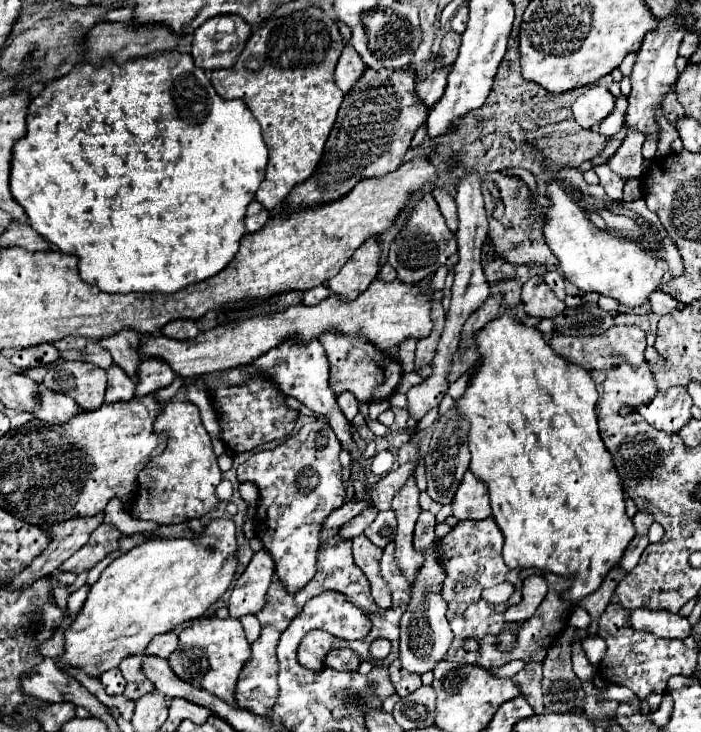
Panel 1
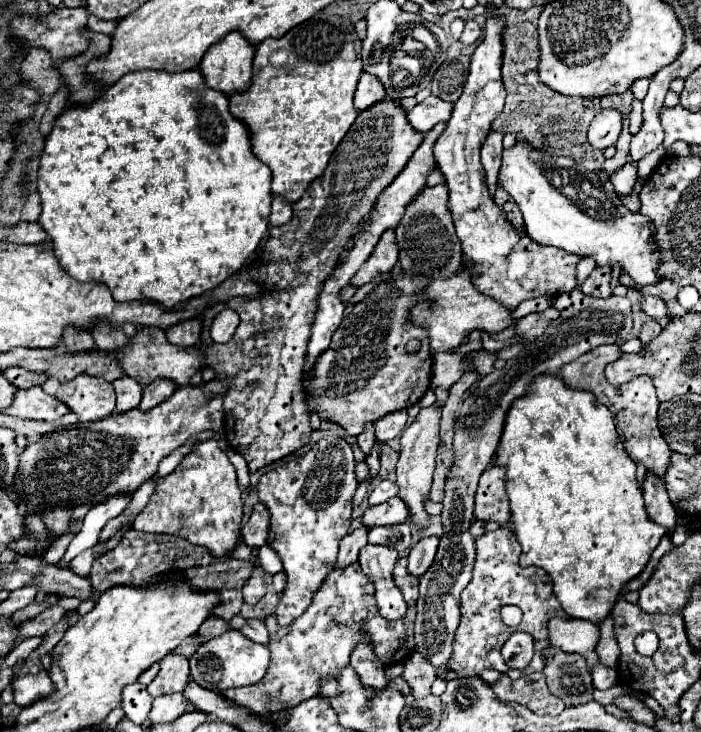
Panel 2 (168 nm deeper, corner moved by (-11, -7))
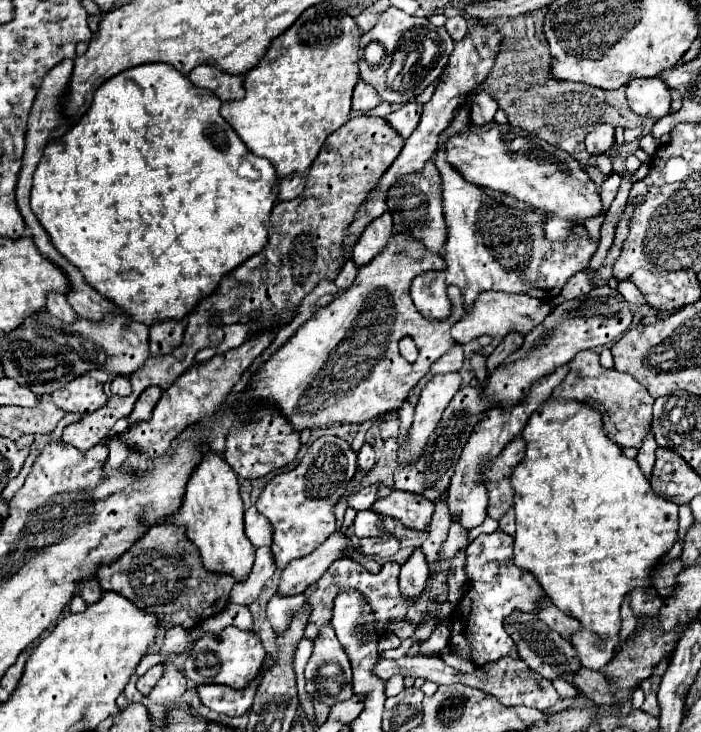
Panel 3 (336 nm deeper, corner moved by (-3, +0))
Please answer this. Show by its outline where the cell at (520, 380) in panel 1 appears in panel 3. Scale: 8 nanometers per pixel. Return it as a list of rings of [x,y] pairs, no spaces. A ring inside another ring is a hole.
[[[548,399],[544,401],[544,405],[532,413],[532,417],[528,419],[528,425],[522,431],[522,437],[526,441],[526,457],[524,461],[514,469],[512,475],[512,487],[516,491],[514,495],[514,511],[516,511],[516,535],[514,535],[514,563],[532,573],[540,587],[544,589],[544,593],[552,599],[552,603],[568,613],[570,617],[580,621],[580,633],[572,633],[570,635],[570,643],[576,649],[576,655],[580,659],[580,663],[588,669],[600,671],[612,657],[616,647],[620,645],[620,605],[622,599],[628,591],[632,591],[634,587],[652,587],[652,575],[660,565],[660,559],[672,549],[672,545],[678,541],[678,505],[672,501],[666,501],[664,497],[656,495],[650,487],[650,481],[644,477],[644,473],[640,471],[638,463],[624,457],[620,447],[614,441],[608,441],[608,437],[604,437],[602,433],[602,419],[596,413],[596,409],[588,407],[588,405],[580,405],[576,401],[566,403],[566,401],[558,401],[558,399]]]

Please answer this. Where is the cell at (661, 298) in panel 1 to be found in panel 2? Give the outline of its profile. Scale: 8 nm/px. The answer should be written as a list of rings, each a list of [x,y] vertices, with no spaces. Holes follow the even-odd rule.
[[[644,296],[642,298],[642,310],[654,320],[662,320],[664,316],[668,316],[668,308],[666,308],[664,300],[660,300],[656,296]]]

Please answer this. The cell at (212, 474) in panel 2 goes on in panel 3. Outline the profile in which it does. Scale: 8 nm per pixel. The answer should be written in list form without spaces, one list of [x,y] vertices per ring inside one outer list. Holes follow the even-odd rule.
[[[214,451],[206,453],[202,463],[196,467],[194,475],[186,485],[184,503],[172,517],[162,523],[182,525],[188,537],[198,545],[202,553],[204,567],[212,573],[230,573],[236,581],[244,581],[250,575],[254,563],[254,545],[244,533],[244,503],[238,493],[238,477],[230,465],[218,457]]]

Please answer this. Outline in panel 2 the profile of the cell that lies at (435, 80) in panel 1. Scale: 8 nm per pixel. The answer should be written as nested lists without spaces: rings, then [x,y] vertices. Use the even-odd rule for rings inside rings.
[[[428,96],[426,100],[422,100],[420,104],[416,104],[410,112],[408,112],[408,120],[410,124],[426,134],[428,130],[432,130],[436,124],[440,122],[448,122],[450,114],[452,114],[452,108],[454,104],[452,102],[446,102],[438,96]]]

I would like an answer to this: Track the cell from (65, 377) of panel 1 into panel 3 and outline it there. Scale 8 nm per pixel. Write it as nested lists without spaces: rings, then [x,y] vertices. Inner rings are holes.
[[[82,375],[70,381],[64,389],[52,393],[52,401],[64,411],[74,411],[84,415],[104,407],[108,397],[104,393],[102,383],[98,383],[90,375]]]

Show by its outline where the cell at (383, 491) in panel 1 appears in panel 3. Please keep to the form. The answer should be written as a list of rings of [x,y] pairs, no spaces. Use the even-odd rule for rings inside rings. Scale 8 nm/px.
[[[368,485],[368,487],[362,487],[360,491],[348,495],[346,503],[348,507],[352,507],[354,511],[362,511],[362,509],[370,509],[376,501],[376,491],[378,491],[378,485]]]

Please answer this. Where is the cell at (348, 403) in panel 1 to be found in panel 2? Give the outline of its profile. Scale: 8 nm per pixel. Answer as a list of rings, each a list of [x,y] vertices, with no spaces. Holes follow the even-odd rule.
[[[370,422],[364,424],[364,430],[362,430],[362,434],[356,436],[356,440],[358,440],[358,446],[362,448],[362,452],[368,454],[374,444],[374,424],[370,424]]]

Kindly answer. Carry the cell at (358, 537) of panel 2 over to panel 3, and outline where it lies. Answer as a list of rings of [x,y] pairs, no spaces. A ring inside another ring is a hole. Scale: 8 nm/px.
[[[340,531],[334,533],[332,537],[328,537],[328,541],[324,541],[320,547],[316,547],[310,555],[292,561],[282,571],[282,577],[280,577],[276,593],[284,595],[284,597],[304,593],[312,583],[316,583],[324,575],[328,565],[332,561],[336,561],[346,547],[350,551],[354,551],[354,547],[352,547],[348,537],[344,537]]]

